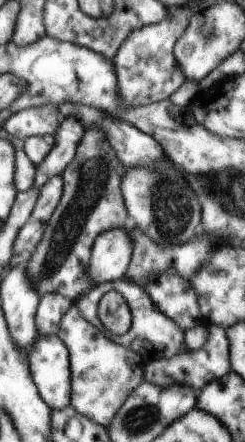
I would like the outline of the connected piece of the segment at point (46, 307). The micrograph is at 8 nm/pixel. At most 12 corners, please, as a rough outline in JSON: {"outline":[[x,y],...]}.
{"outline":[[42,295],[37,328],[58,335],[62,318],[73,306],[66,296]]}

